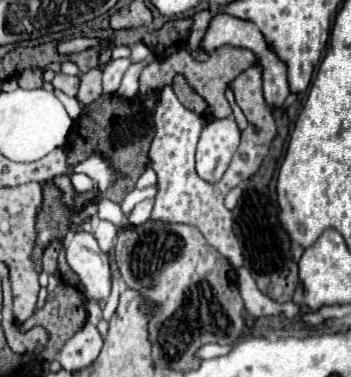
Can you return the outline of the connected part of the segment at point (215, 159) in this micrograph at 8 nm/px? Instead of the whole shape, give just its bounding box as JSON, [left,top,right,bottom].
[196,118,240,182]

